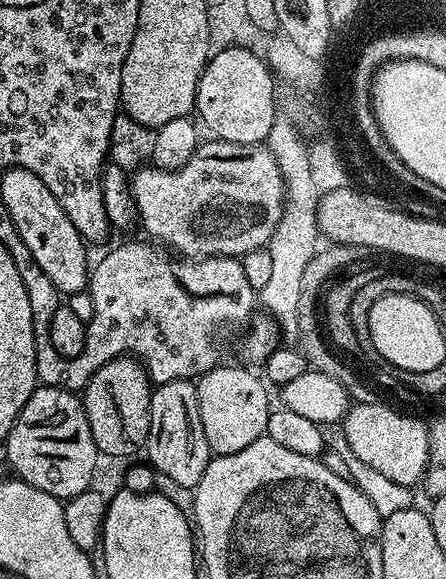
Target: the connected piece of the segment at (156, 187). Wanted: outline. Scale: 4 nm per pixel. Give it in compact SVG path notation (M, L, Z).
M216 137L208 141L210 143L202 142L191 161L179 169L165 171L156 165L146 165L132 176L139 223L153 238L150 240L172 249L178 256L195 260L216 255L240 257L251 253L251 249L266 246L275 233L285 208L285 182L268 146L259 143L239 145Z

